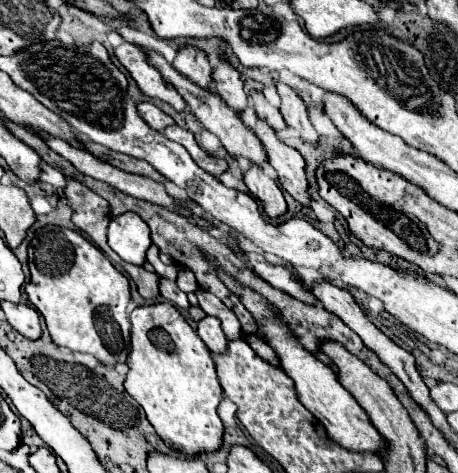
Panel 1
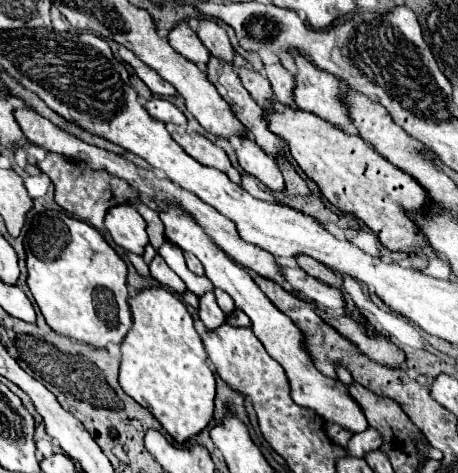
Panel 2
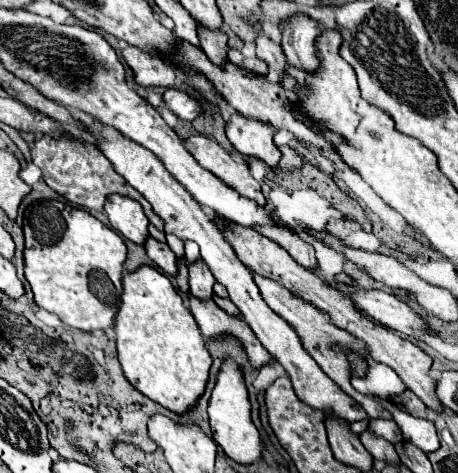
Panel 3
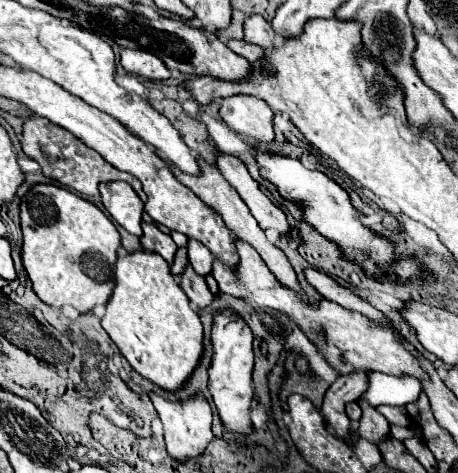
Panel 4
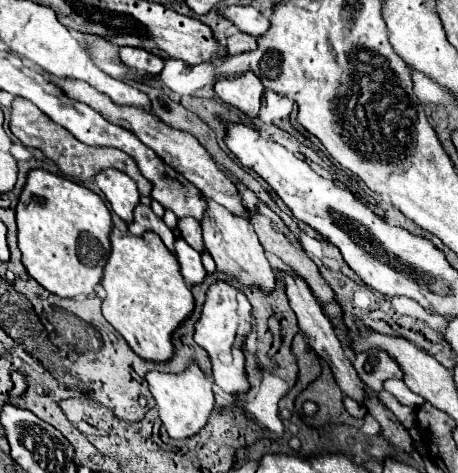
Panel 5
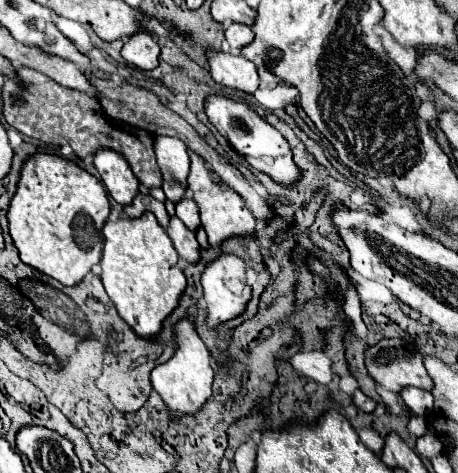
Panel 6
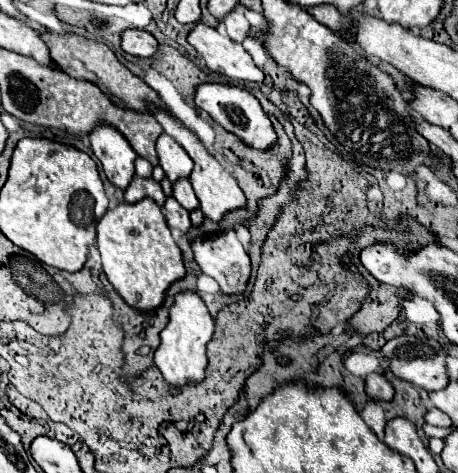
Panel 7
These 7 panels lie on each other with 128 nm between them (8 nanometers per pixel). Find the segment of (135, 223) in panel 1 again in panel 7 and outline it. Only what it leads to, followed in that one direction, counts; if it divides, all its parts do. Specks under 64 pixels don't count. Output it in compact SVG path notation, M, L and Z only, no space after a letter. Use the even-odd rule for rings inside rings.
M98 126L90 132L90 146L94 156L100 160L108 180L116 188L126 190L134 178L136 154L122 138L122 134L118 134L110 126Z

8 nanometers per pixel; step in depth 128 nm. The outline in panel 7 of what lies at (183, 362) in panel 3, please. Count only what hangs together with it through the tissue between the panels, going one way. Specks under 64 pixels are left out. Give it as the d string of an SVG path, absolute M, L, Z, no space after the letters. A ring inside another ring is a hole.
M144 198L138 204L118 204L98 220L96 246L102 256L102 270L120 298L142 314L156 312L166 298L166 290L186 276L182 252L174 242L162 210L154 200Z

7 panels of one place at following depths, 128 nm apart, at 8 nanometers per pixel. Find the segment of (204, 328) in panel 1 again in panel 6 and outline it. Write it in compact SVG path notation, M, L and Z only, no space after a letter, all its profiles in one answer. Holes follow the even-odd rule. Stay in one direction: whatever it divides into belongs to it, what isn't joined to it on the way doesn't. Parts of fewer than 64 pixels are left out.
M184 196L178 204L176 204L176 216L186 224L188 230L196 232L200 228L200 216L198 216L198 208L196 202L190 196Z

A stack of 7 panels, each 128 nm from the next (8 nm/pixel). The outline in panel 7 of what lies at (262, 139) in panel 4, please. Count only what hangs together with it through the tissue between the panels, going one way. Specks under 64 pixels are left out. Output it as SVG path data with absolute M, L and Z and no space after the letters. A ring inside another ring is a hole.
M198 22L188 34L188 42L204 58L212 72L220 72L232 80L244 82L264 80L264 72L254 66L252 56L242 48L242 44L228 40L228 36L222 36L218 30Z

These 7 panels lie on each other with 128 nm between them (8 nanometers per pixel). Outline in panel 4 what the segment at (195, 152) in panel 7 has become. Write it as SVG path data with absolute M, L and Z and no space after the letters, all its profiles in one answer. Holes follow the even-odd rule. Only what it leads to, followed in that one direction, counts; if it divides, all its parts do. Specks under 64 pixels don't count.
M234 240L234 242L240 256L236 272L228 272L222 264L214 262L212 276L216 278L220 292L246 298L253 305L272 308L278 314L288 316L310 338L316 350L340 376L364 372L364 370L378 370L378 372L410 374L418 380L424 378L420 364L416 364L416 358L402 348L402 344L392 336L390 330L380 328L370 320L364 320L364 316L358 316L356 312L344 312L344 308L340 308L338 304L332 304L330 300L320 300L318 304L312 304L304 300L304 296L296 296L292 288L280 284L280 280L276 280L272 272L268 272L268 266L264 264L264 260L260 260L260 256L250 244L242 244L240 240Z

